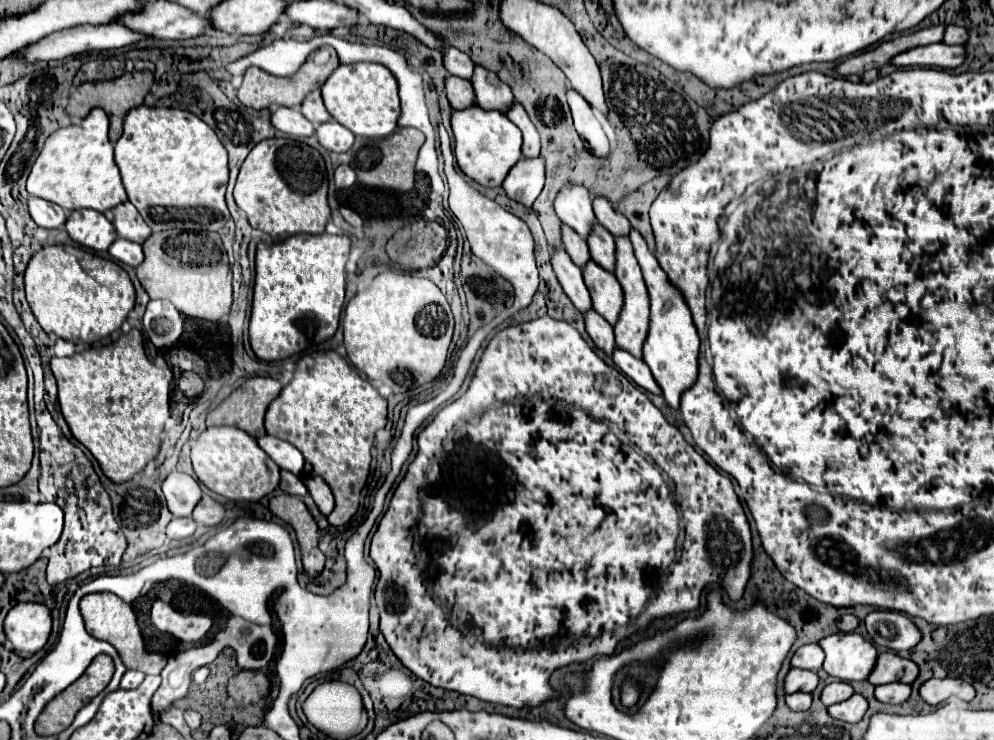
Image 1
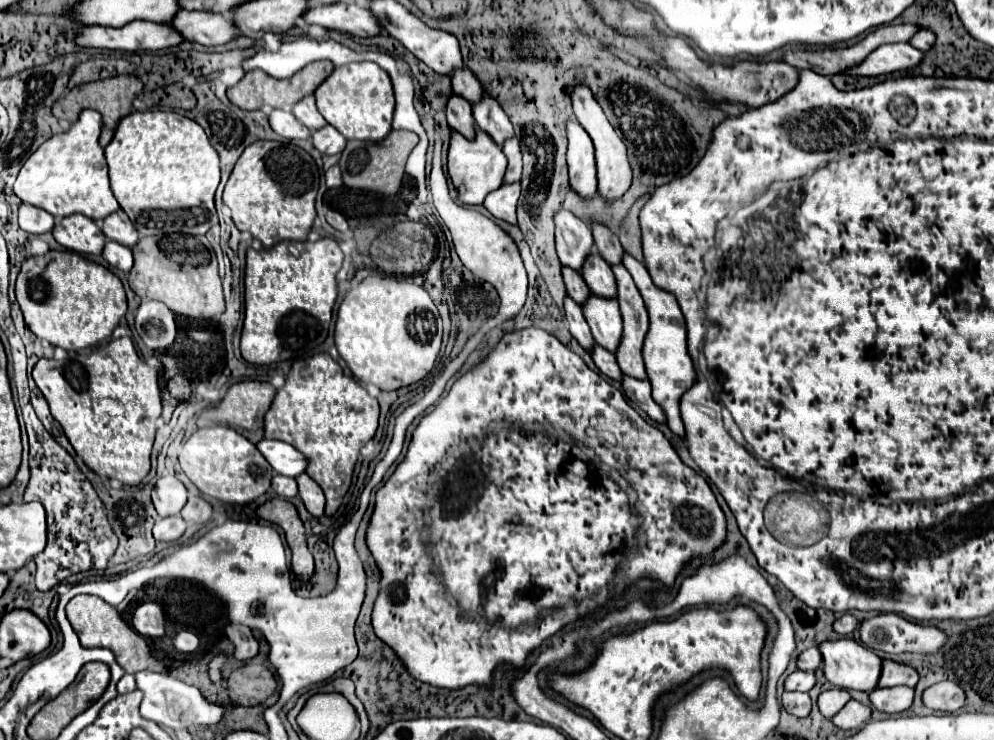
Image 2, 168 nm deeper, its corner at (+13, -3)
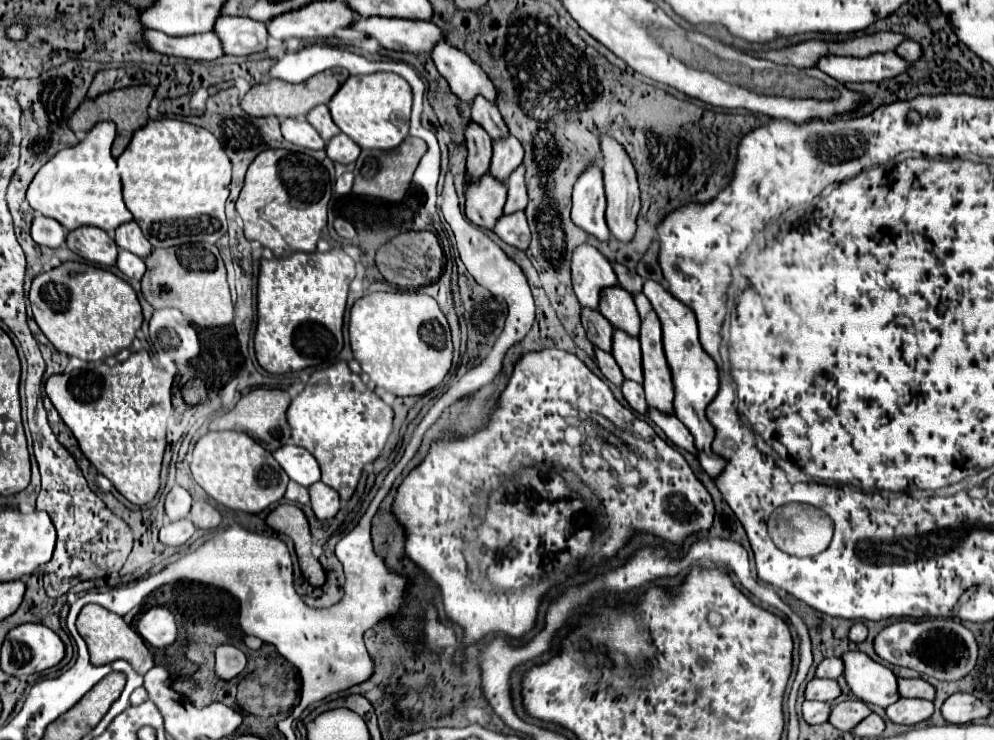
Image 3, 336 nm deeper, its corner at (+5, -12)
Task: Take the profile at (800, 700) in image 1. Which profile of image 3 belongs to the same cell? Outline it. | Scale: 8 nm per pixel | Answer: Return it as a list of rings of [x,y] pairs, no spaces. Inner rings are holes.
[[[804,702],[802,704],[802,716],[808,724],[824,724],[828,722],[832,712],[832,706],[828,702]]]

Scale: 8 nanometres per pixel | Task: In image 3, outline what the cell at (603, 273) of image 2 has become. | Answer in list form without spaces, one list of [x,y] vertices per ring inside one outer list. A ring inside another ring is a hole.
[[[606,288],[602,292],[598,310],[612,324],[612,328],[622,330],[634,338],[640,336],[640,316],[636,312],[634,298],[624,288]]]

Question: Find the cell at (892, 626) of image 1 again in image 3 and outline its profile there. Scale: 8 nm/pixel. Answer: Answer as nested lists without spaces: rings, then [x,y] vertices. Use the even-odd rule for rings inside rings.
[[[926,618],[920,622],[900,620],[890,626],[886,626],[874,640],[876,654],[896,666],[912,668],[924,676],[936,678],[936,680],[962,680],[978,660],[978,644],[974,634],[962,626],[960,622],[954,622],[952,618]]]

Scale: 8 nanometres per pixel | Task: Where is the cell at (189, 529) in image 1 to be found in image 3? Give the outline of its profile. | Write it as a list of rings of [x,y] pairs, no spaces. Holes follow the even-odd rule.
[[[166,514],[168,522],[160,528],[160,542],[166,546],[182,546],[186,544],[192,534],[196,532],[196,526],[190,520],[170,520]]]

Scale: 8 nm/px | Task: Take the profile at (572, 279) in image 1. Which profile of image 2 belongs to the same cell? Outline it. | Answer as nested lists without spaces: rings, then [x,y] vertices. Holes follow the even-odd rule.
[[[566,295],[564,297],[564,315],[566,315],[566,321],[570,325],[570,333],[574,335],[574,339],[586,349],[590,351],[592,349],[592,333],[590,333],[590,327],[582,315],[582,309],[578,303],[572,303],[572,297]]]

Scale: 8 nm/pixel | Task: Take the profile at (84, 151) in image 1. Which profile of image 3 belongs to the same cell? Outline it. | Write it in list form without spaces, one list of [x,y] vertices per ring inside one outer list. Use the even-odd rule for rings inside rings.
[[[98,122],[82,142],[64,148],[54,158],[50,158],[38,170],[26,192],[30,206],[40,214],[58,220],[66,230],[98,226],[106,232],[112,232],[120,224],[130,222],[132,214],[122,200],[120,172],[116,168],[116,160],[110,154],[114,136],[116,126],[112,122]]]

